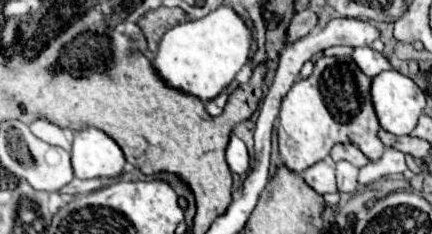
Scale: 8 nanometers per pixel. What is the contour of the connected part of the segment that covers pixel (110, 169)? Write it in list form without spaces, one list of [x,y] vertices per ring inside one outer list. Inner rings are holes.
[[[83,129],[75,133],[71,147],[71,163],[75,177],[119,177],[125,169],[121,147],[101,129]]]

